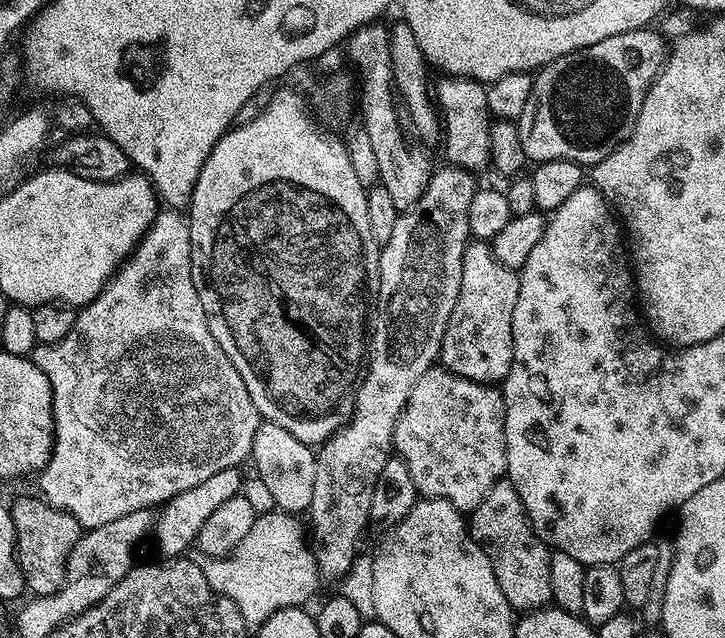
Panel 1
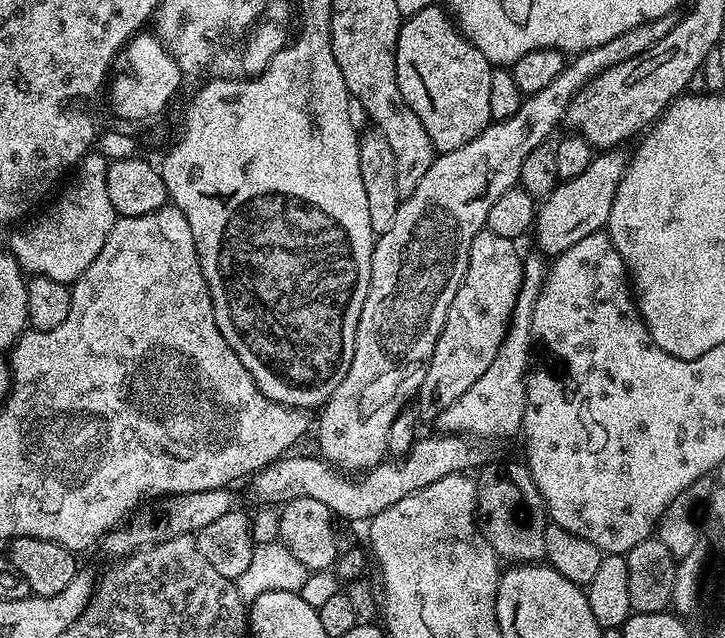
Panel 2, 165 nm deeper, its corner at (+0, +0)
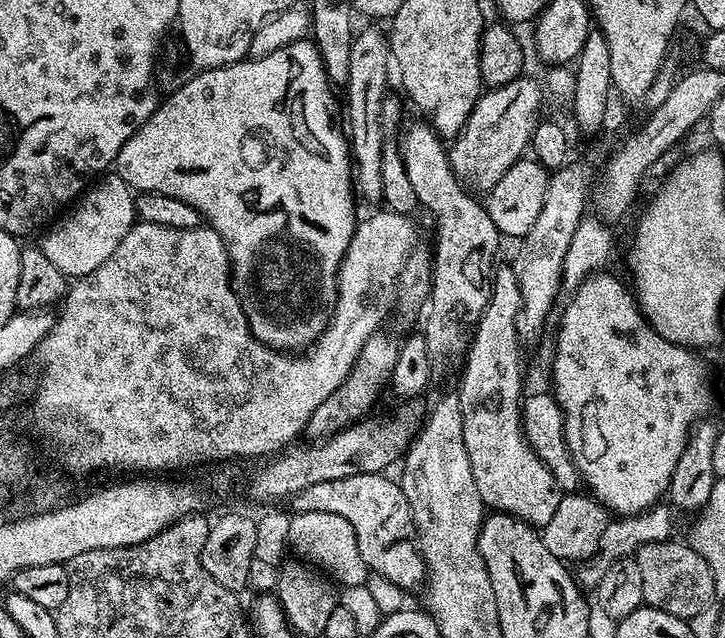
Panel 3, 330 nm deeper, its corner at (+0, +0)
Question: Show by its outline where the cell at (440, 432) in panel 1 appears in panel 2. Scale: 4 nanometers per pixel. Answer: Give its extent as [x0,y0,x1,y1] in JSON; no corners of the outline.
[435,255,549,438]

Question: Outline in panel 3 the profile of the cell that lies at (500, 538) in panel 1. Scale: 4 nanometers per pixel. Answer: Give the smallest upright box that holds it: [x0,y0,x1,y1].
[460,267,540,530]

